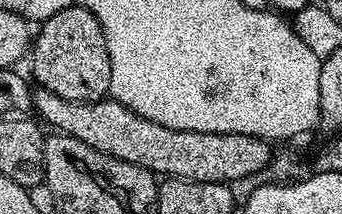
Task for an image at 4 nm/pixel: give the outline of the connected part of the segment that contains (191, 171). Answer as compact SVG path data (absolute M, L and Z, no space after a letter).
M37 87L33 91L33 109L46 124L48 122L54 126L53 129L80 139L104 154L146 168L157 176L185 178L191 182L234 184L248 178L258 169L258 139L254 136L166 128L154 120L143 118L113 98L96 102L74 102L63 100L48 89Z

